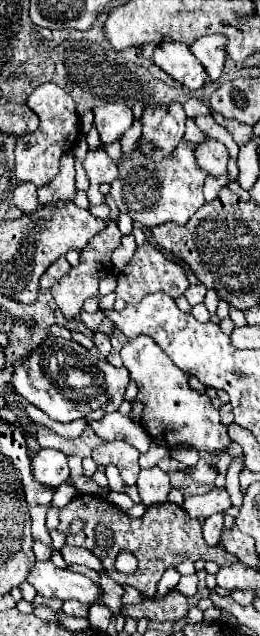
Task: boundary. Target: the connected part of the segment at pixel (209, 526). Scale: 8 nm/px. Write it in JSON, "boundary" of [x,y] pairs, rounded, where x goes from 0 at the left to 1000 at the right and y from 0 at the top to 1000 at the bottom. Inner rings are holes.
{"boundary":[[[823,808],[808,814],[792,814],[785,821],[785,849],[800,858],[831,858],[831,852],[846,849],[854,840],[854,808]]]}

